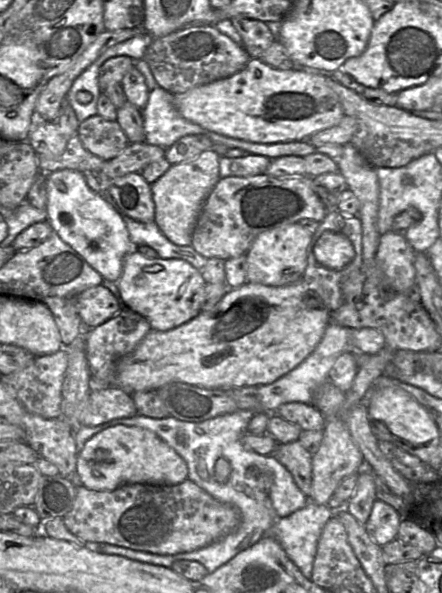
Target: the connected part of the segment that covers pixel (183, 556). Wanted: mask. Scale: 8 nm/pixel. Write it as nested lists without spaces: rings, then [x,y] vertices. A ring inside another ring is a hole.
[[[237,410],[234,413],[221,415],[200,423],[185,422],[172,417],[153,419],[136,415],[130,418],[115,419],[99,426],[83,426],[78,429],[74,433],[78,452],[82,451],[87,441],[111,427],[123,425],[153,432],[186,462],[188,480],[218,501],[231,504],[240,514],[240,522],[232,532],[203,548],[187,553],[157,555],[110,544],[86,543],[86,546],[99,549],[105,554],[122,556],[130,560],[166,568],[170,568],[176,561],[180,560],[197,561],[206,568],[208,573],[212,573],[241,552],[258,543],[278,518],[286,518],[304,508],[309,499],[298,488],[293,476],[285,466],[274,455],[260,455],[242,445],[241,439],[247,433],[247,426],[254,415],[255,413],[250,410]],[[219,459],[225,459],[230,464],[230,475],[225,484],[218,483],[215,480],[215,466]],[[252,467],[258,467],[260,473],[263,471],[272,472],[273,484],[270,493],[266,492],[264,484],[260,480],[252,476]]]

